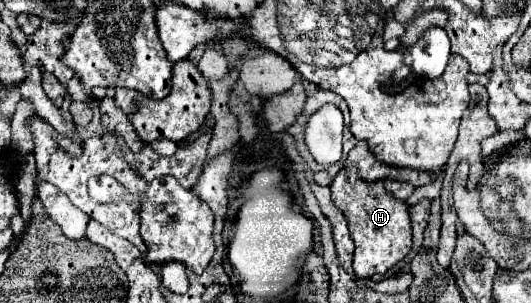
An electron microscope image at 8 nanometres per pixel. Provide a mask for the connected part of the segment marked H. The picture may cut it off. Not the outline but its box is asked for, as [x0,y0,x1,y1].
[330,165,412,277]

